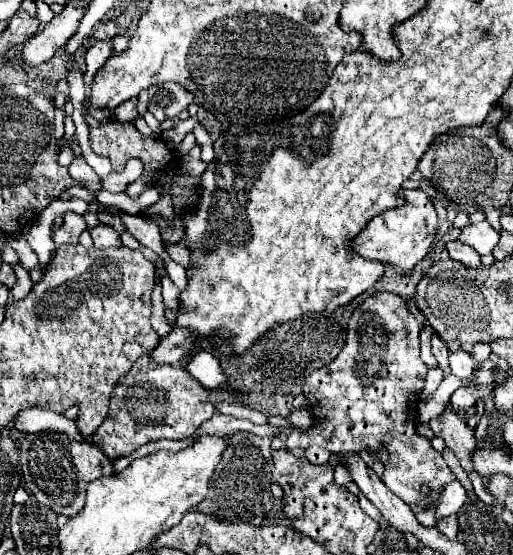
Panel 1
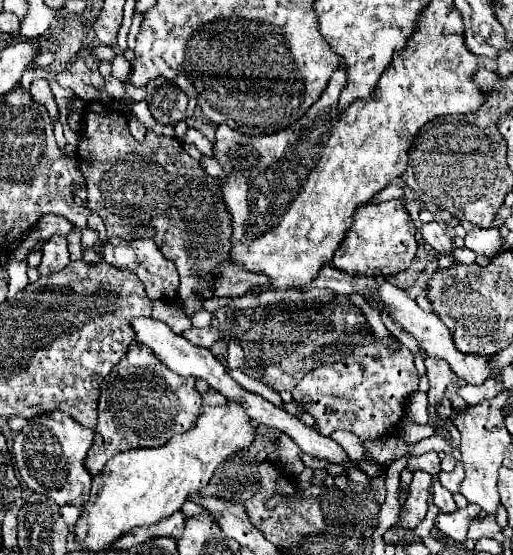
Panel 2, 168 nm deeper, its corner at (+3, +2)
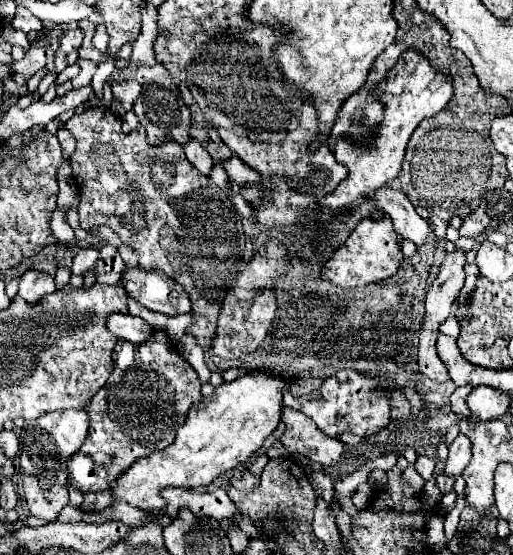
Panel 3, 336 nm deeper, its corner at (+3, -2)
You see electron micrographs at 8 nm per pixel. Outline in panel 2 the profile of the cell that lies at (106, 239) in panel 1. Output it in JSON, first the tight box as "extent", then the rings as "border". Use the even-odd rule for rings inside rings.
{"extent":[100,239,178,299],"border":[[[108,239],[102,249],[100,249],[100,257],[118,267],[118,269],[130,269],[134,271],[140,281],[146,285],[146,293],[152,297],[152,299],[178,299],[178,271],[176,271],[176,265],[166,259],[158,245],[152,241],[152,239],[136,239],[136,241],[128,241],[128,239]]]}

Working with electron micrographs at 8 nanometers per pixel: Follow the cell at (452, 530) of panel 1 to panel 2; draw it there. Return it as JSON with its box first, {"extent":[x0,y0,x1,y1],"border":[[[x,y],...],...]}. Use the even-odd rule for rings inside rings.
{"extent":[432,481,458,513],"border":[[[440,481],[432,483],[432,503],[442,511],[442,513],[454,513],[458,507],[454,503],[454,497],[448,489],[440,485]]]}

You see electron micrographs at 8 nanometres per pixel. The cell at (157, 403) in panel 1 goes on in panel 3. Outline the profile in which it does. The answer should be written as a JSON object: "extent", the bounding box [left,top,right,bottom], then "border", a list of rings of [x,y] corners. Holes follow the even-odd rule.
{"extent":[68,329,202,493],"border":[[[154,329],[152,337],[148,337],[144,343],[138,343],[138,345],[128,341],[118,341],[112,351],[112,359],[114,359],[114,365],[106,385],[96,391],[96,395],[88,405],[90,409],[86,409],[90,411],[88,413],[90,429],[88,429],[86,441],[82,443],[78,453],[74,453],[74,457],[70,457],[68,461],[68,485],[72,485],[82,493],[108,489],[110,483],[118,479],[120,473],[124,473],[134,461],[138,461],[140,457],[148,457],[154,451],[166,449],[176,439],[178,427],[186,421],[186,413],[190,405],[202,399],[200,379],[196,371],[176,351],[174,343],[168,339],[168,335],[162,329]]]}

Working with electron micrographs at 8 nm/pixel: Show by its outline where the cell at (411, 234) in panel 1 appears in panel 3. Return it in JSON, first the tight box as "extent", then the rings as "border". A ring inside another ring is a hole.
{"extent":[322,217,404,289],"border":[[[382,217],[380,221],[374,219],[362,219],[358,227],[348,235],[348,239],[332,251],[328,261],[322,265],[322,279],[348,289],[348,287],[366,287],[370,283],[384,281],[384,277],[392,277],[404,255],[400,249],[400,237],[394,233],[392,221],[388,217]]]}

